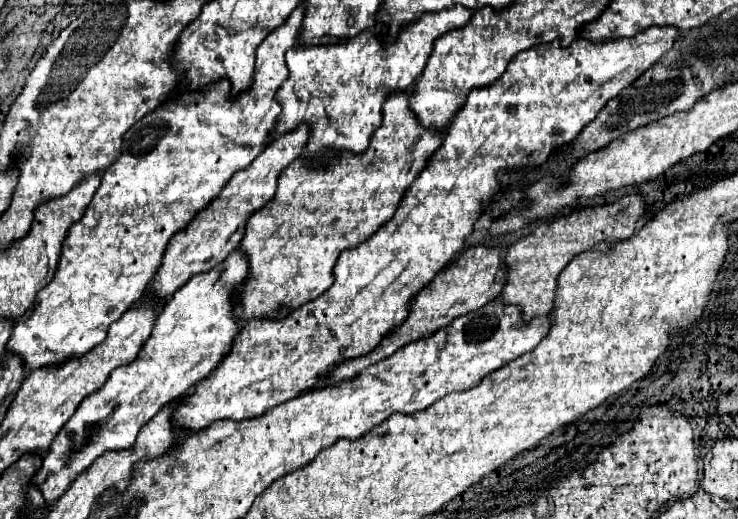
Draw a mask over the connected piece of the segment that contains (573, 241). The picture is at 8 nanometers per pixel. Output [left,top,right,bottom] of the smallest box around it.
[497,194,645,322]

